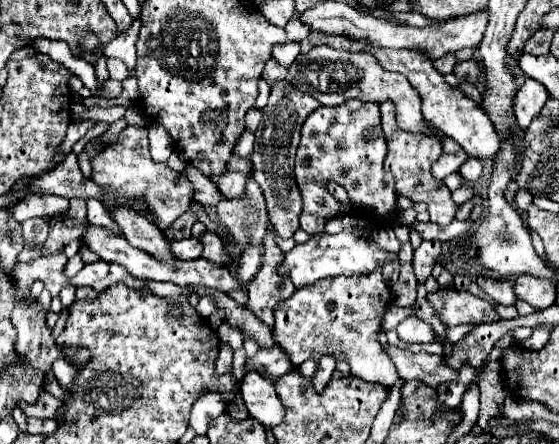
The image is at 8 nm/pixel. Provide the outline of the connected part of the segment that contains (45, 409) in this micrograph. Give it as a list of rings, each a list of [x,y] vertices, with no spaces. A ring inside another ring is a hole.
[[[39,393],[37,401],[35,403],[27,403],[27,401],[21,401],[19,407],[23,409],[23,413],[27,417],[43,417],[43,419],[55,419],[57,415],[57,409],[61,407],[59,399],[49,395],[49,393]]]

